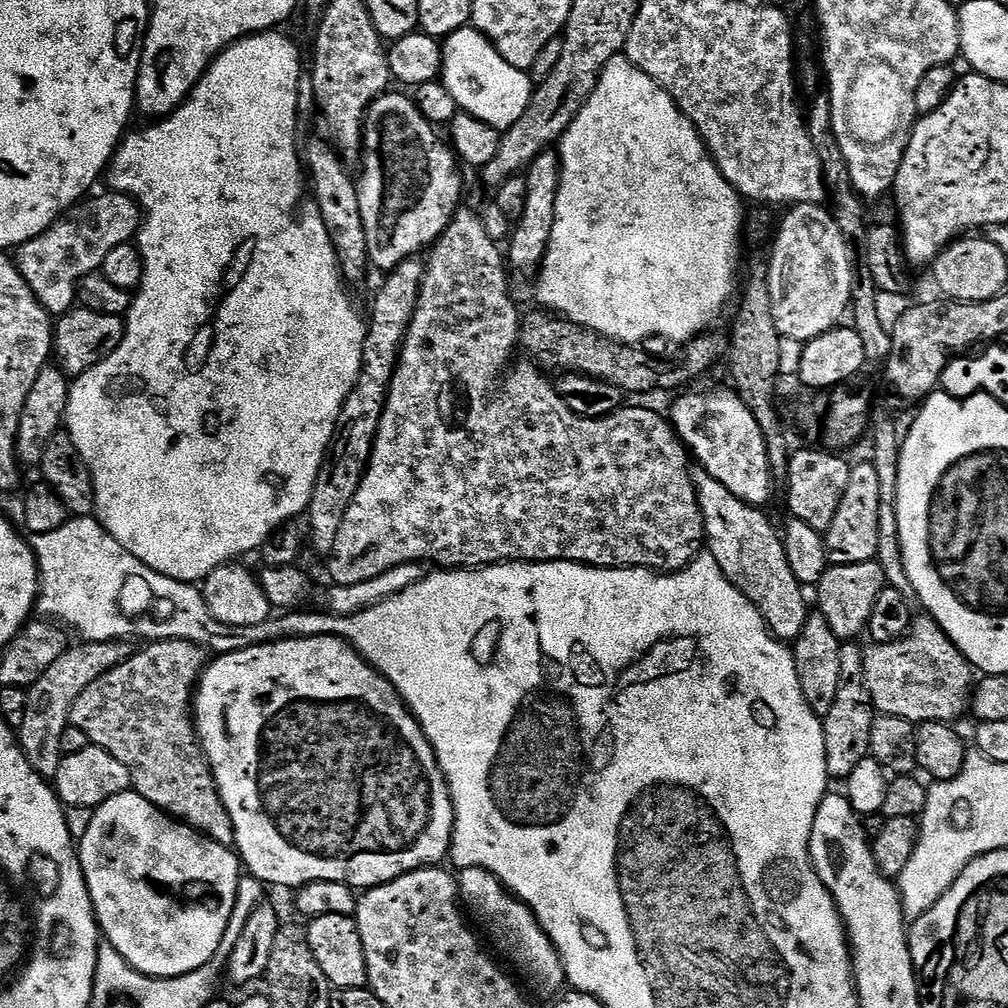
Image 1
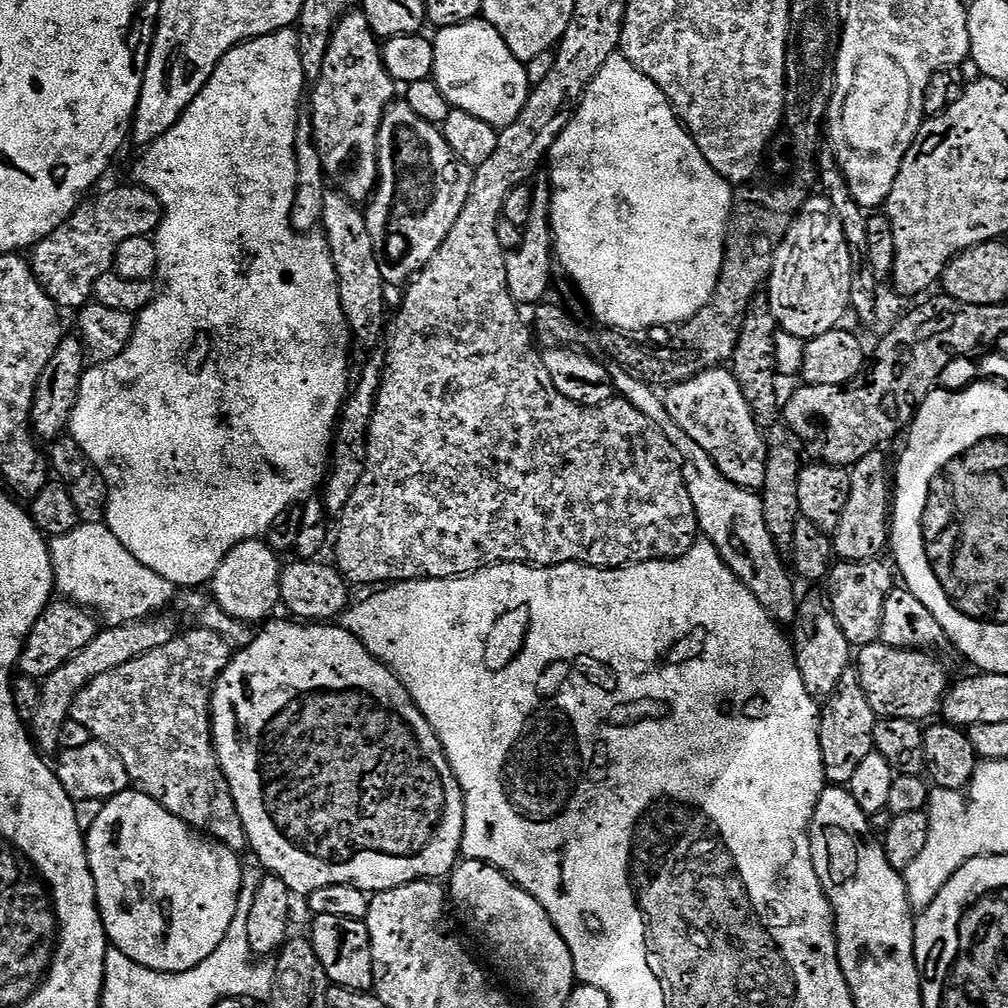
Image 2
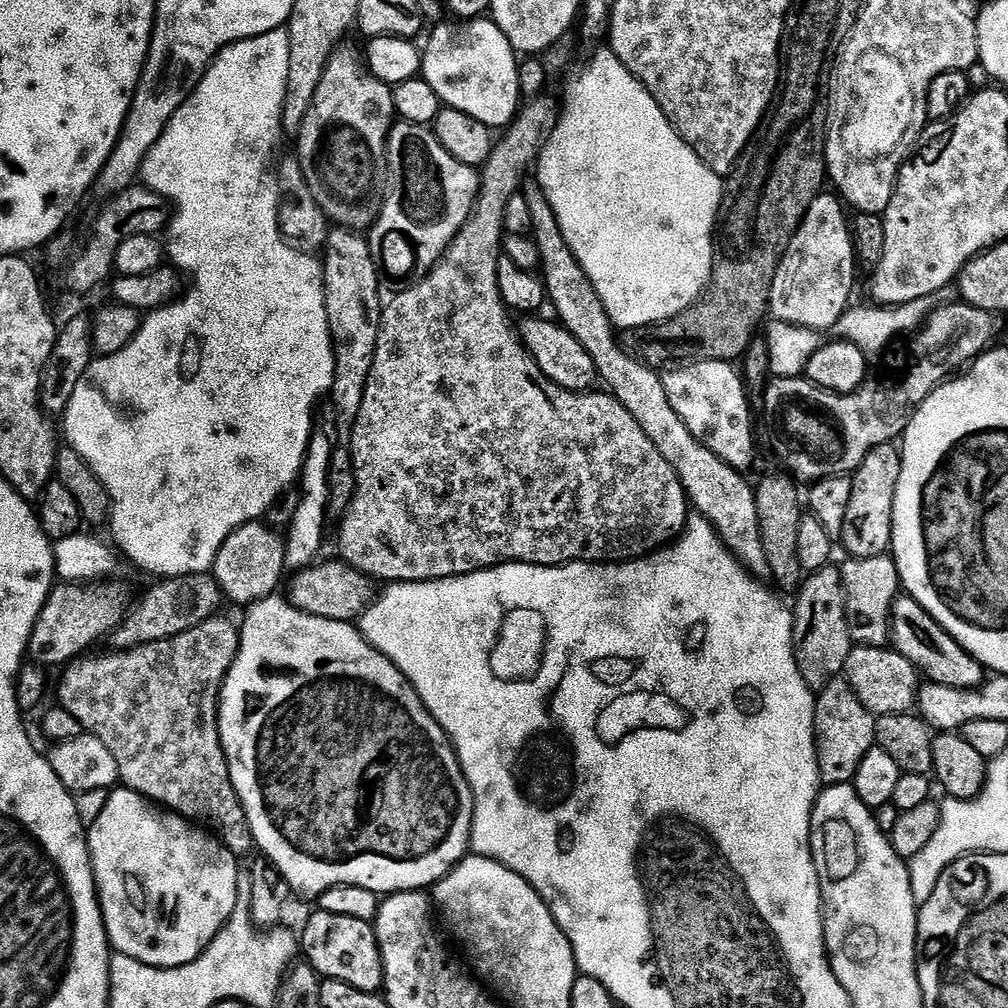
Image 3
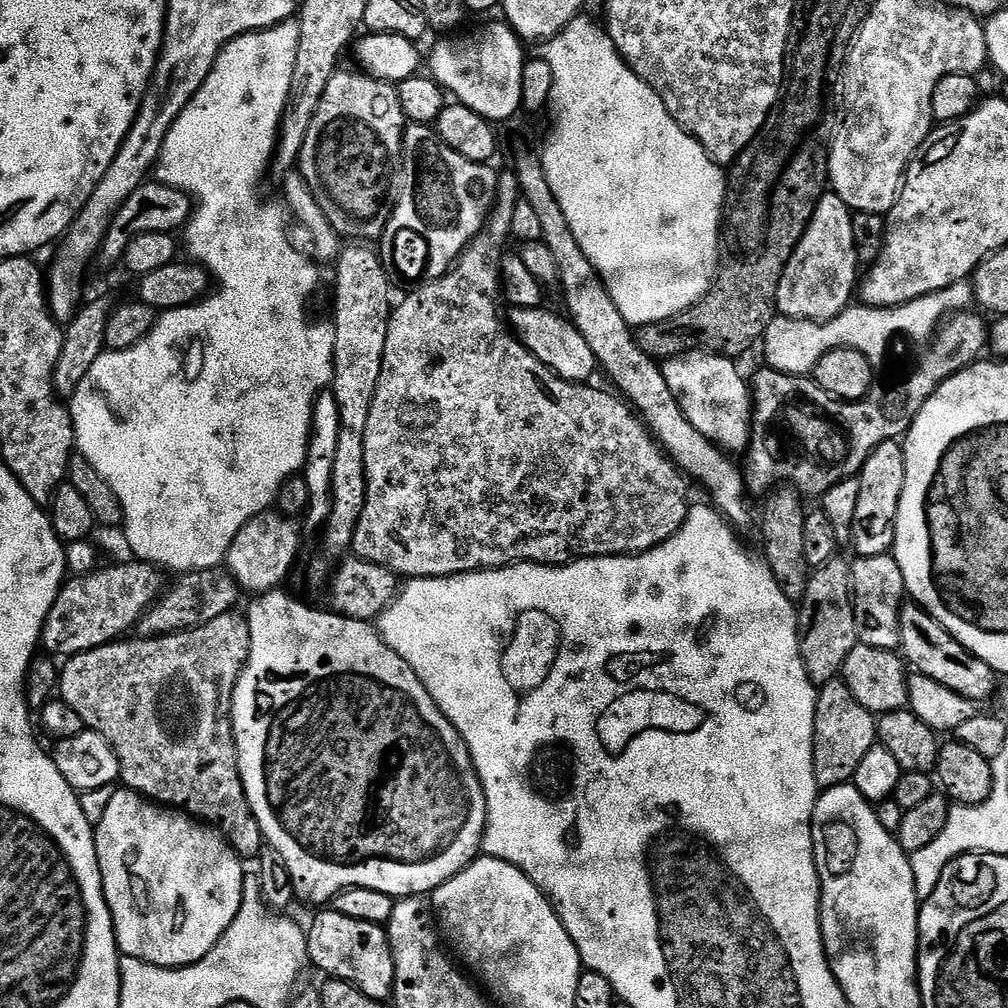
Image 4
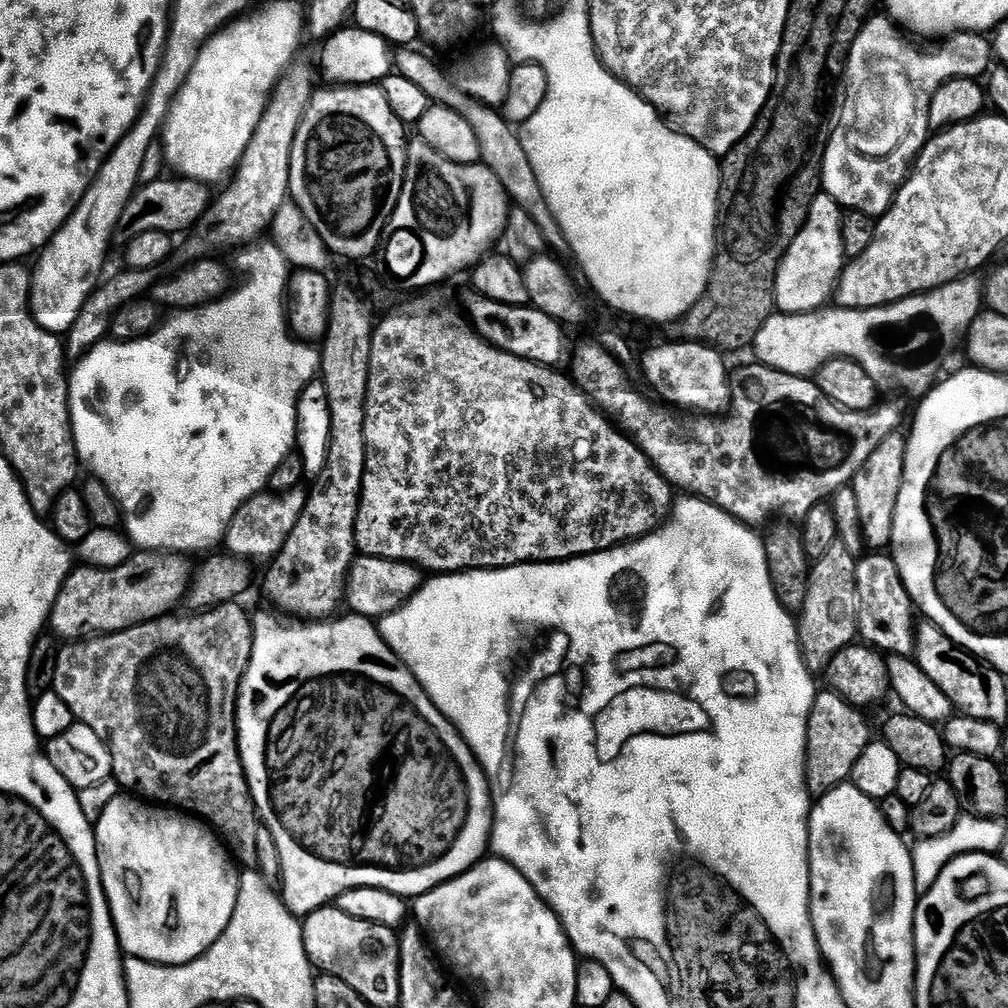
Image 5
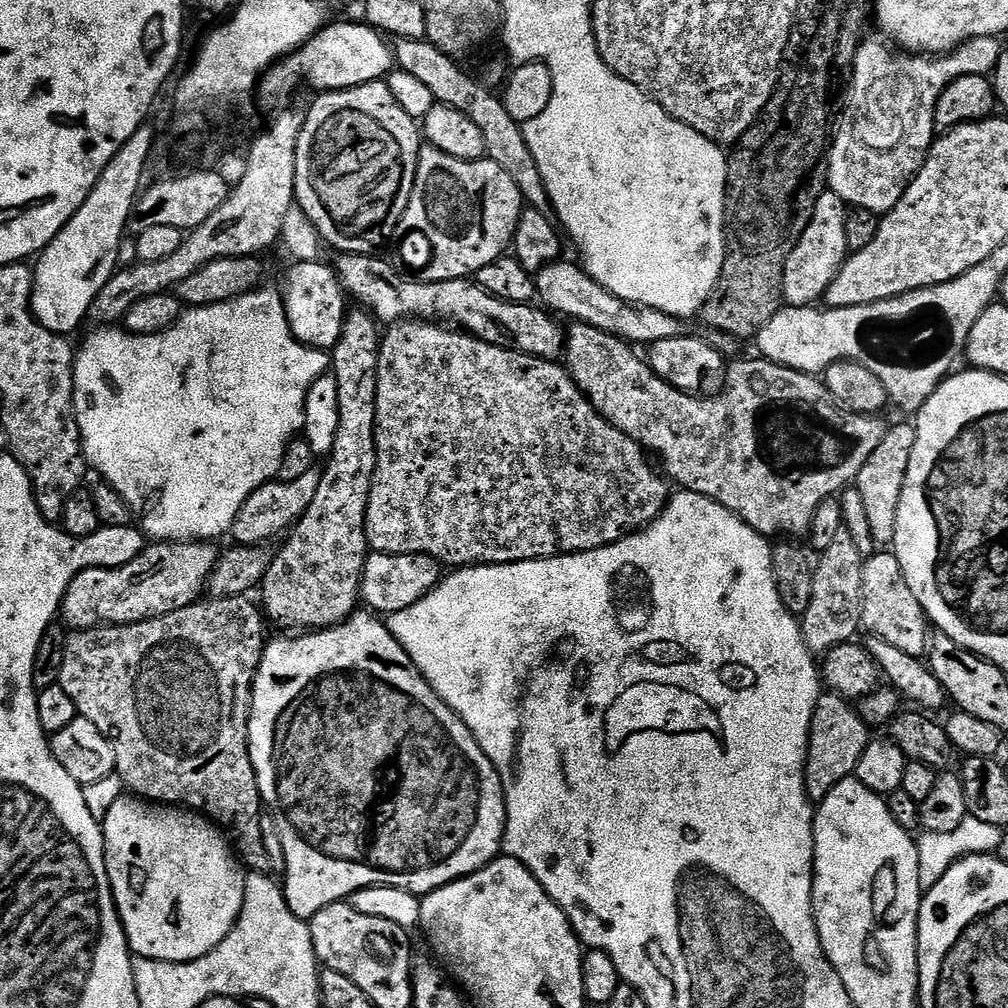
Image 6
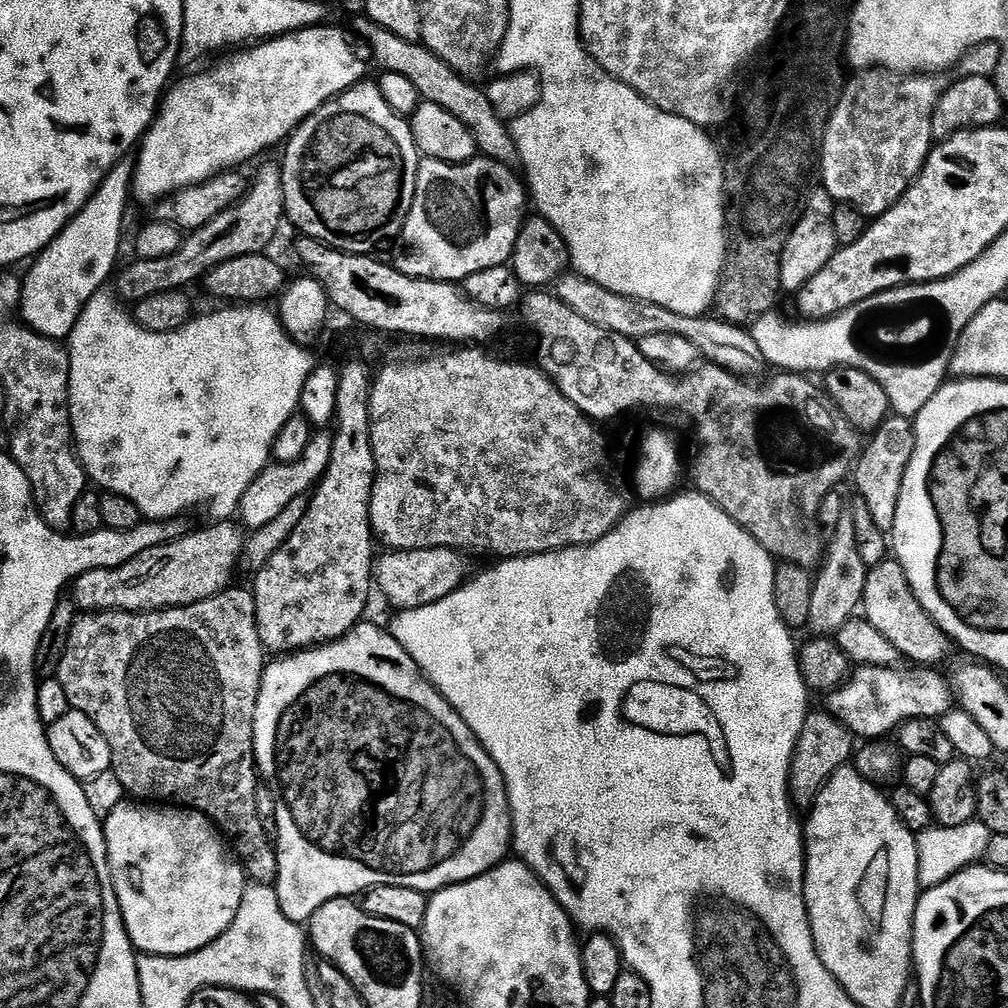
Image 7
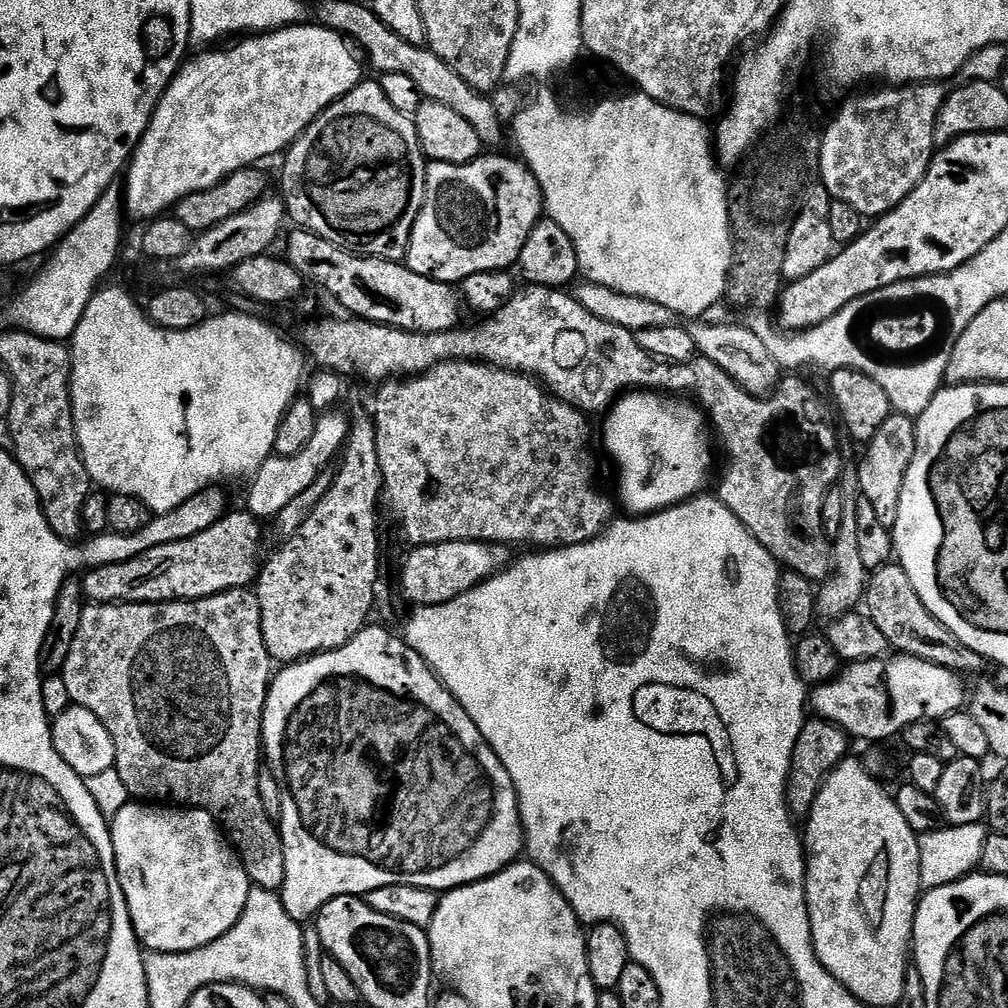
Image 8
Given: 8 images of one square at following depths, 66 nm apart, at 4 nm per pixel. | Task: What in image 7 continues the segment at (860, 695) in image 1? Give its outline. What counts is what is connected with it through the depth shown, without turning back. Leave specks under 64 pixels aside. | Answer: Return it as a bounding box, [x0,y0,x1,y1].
[788,711,854,810]

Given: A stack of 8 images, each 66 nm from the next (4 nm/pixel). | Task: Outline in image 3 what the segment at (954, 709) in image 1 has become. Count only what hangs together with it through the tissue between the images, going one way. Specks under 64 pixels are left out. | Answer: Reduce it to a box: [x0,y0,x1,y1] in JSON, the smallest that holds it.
[843,646,922,718]

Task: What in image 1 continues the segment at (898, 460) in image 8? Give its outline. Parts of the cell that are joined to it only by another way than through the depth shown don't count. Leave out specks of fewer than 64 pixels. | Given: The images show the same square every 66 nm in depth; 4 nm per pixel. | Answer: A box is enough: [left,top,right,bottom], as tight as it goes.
[824,462,878,566]

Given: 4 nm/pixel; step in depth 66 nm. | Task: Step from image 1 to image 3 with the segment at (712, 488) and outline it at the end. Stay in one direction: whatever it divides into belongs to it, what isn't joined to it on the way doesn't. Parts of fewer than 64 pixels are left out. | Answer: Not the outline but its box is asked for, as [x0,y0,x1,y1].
[528,194,769,578]

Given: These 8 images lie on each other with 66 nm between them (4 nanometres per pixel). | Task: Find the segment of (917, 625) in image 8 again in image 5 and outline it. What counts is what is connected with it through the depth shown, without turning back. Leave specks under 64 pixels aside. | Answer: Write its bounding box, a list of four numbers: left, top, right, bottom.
[856,554,916,657]

